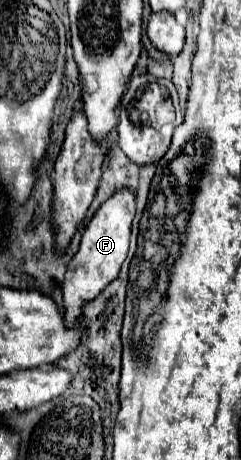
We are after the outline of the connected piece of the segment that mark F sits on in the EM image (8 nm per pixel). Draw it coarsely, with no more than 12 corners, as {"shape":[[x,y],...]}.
{"shape":[[127,185],[87,223],[63,281],[67,321],[119,275],[137,195]]}

